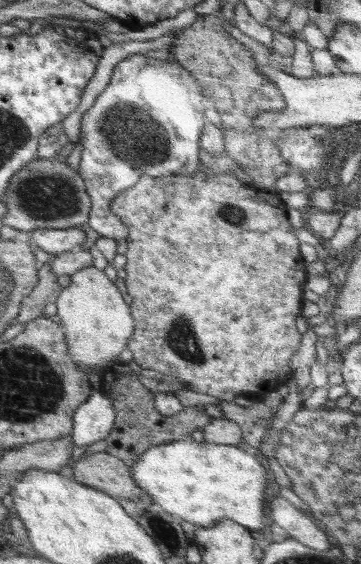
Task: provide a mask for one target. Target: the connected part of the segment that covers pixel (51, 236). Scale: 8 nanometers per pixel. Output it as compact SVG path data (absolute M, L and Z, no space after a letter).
M81 226L68 229L37 229L31 233L33 243L52 255L64 253L80 245L86 236Z

